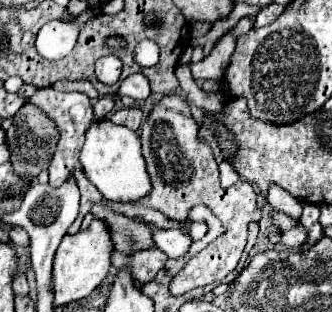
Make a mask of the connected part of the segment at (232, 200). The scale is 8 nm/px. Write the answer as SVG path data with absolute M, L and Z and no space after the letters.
M165 95L153 107L153 111L147 115L147 121L141 127L141 143L143 143L143 157L145 157L145 163L147 163L147 173L151 173L151 185L153 187L151 187L151 193L145 195L145 199L137 199L135 205L143 205L143 207L149 207L149 209L157 209L163 215L167 215L169 219L187 219L189 211L197 203L203 203L203 205L207 205L213 211L213 215L219 215L219 221L225 227L225 235L221 237L221 243L223 241L227 243L227 269L181 269L175 275L175 279L171 281L171 287L169 287L171 293L173 295L183 295L183 293L187 293L187 291L191 291L195 287L203 287L203 285L209 285L209 283L219 283L239 263L239 257L241 257L243 247L245 247L247 225L251 221L259 221L261 219L261 211L259 211L257 201L255 201L257 195L253 191L253 185L251 183L245 183L241 179L235 185L231 185L229 189L223 189L219 185L219 173L217 173L217 163L215 163L213 149L205 141L199 139L199 125L193 119L187 101L181 99L179 95Z

